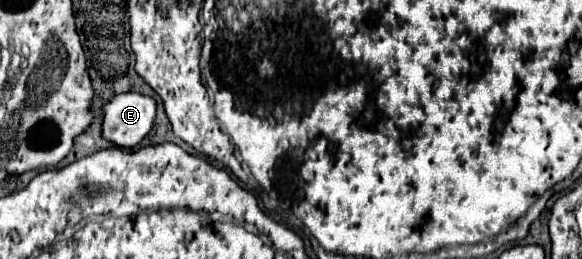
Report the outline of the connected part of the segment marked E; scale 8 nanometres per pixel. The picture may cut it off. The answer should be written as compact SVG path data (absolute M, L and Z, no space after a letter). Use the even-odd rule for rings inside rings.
M137 92L115 94L107 104L103 104L101 132L103 138L121 146L137 146L155 120L155 100Z

